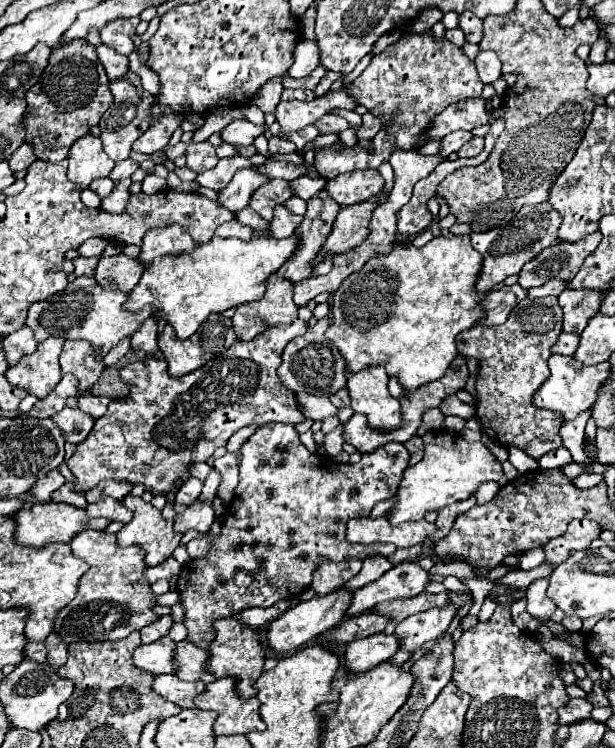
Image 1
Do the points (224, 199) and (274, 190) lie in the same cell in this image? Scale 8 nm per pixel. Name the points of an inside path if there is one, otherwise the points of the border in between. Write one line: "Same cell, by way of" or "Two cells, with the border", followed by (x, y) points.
Two cells, with the border (249, 206), (251, 195), (261, 185), (268, 183), (270, 180)

